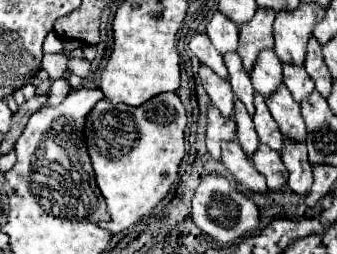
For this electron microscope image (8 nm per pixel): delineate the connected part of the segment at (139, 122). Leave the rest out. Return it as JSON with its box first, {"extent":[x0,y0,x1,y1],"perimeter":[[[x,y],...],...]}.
{"extent":[85,93,185,233],"perimeter":[[[177,93],[155,95],[143,107],[115,107],[101,99],[85,117],[85,145],[95,169],[95,181],[107,201],[111,221],[105,229],[119,233],[129,229],[169,193],[185,155],[185,107]]]}

